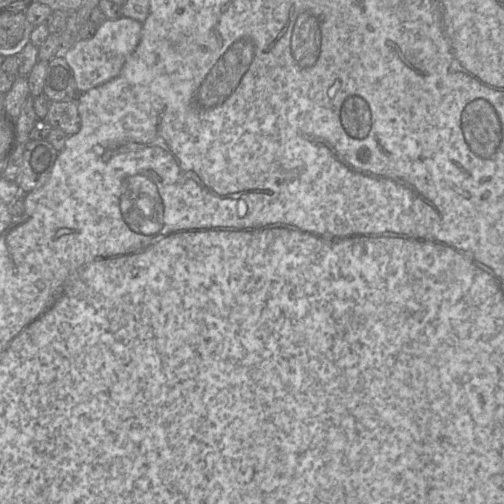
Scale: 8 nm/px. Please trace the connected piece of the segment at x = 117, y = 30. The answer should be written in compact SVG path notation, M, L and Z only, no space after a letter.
M122 16L116 20L107 19L92 38L80 39L68 50L63 50L62 54L73 72L78 91L87 92L117 78L137 48L142 28L143 24L132 18Z

